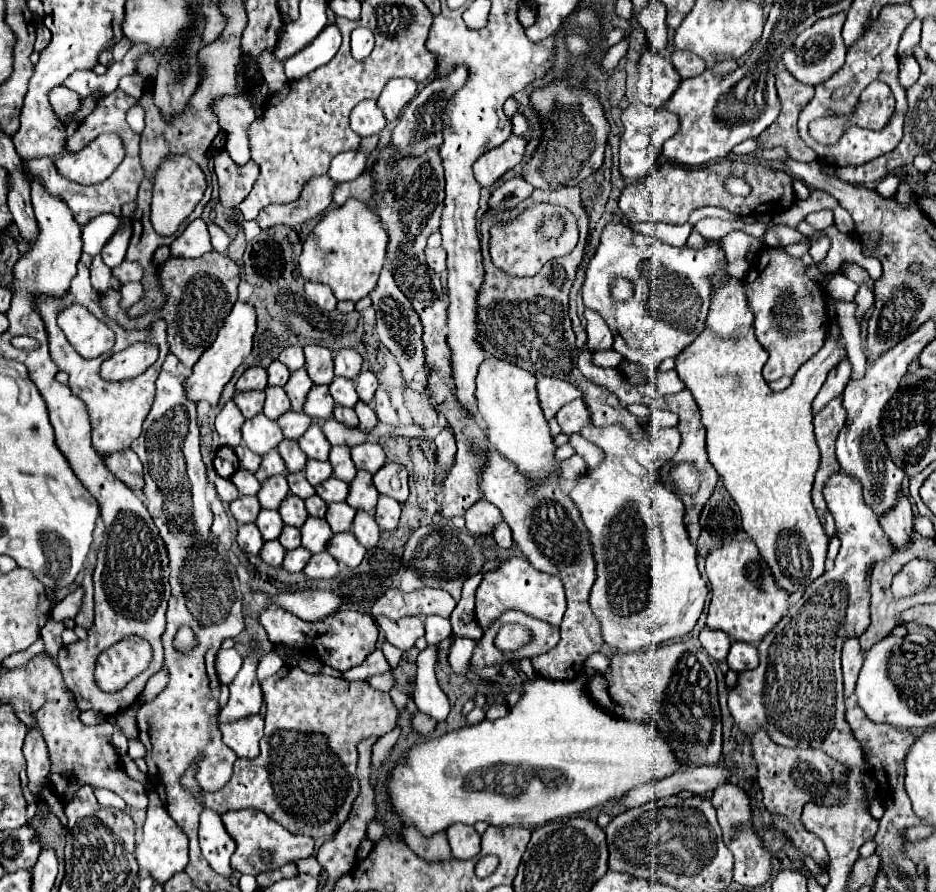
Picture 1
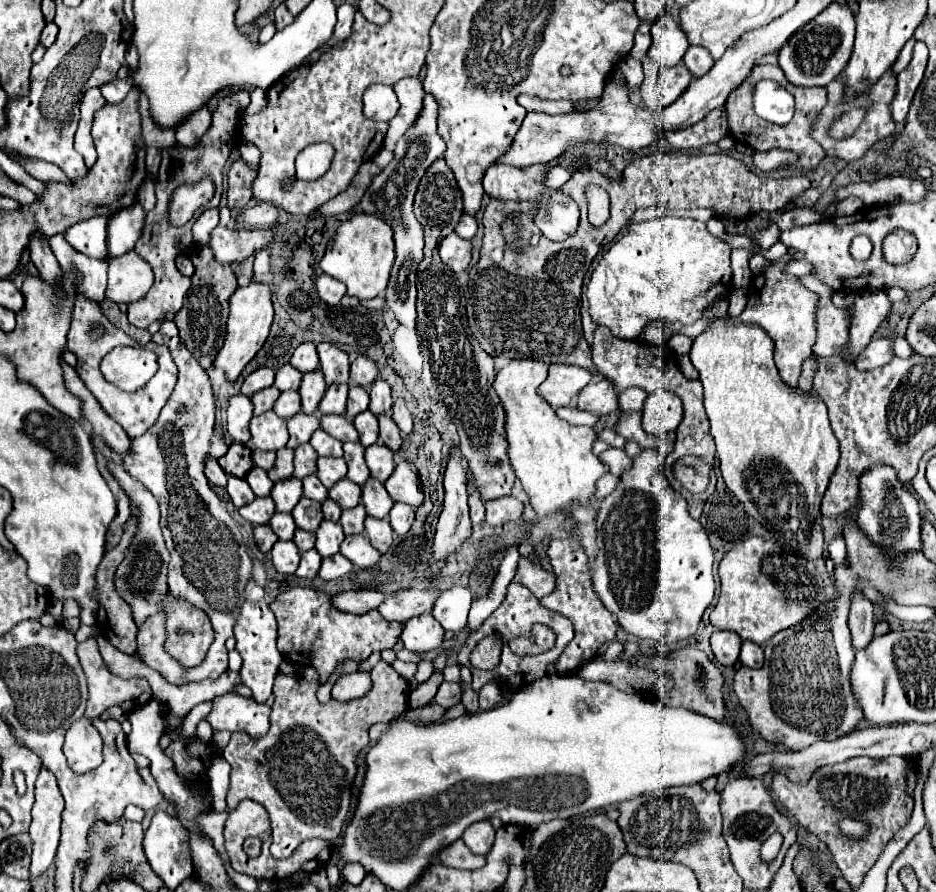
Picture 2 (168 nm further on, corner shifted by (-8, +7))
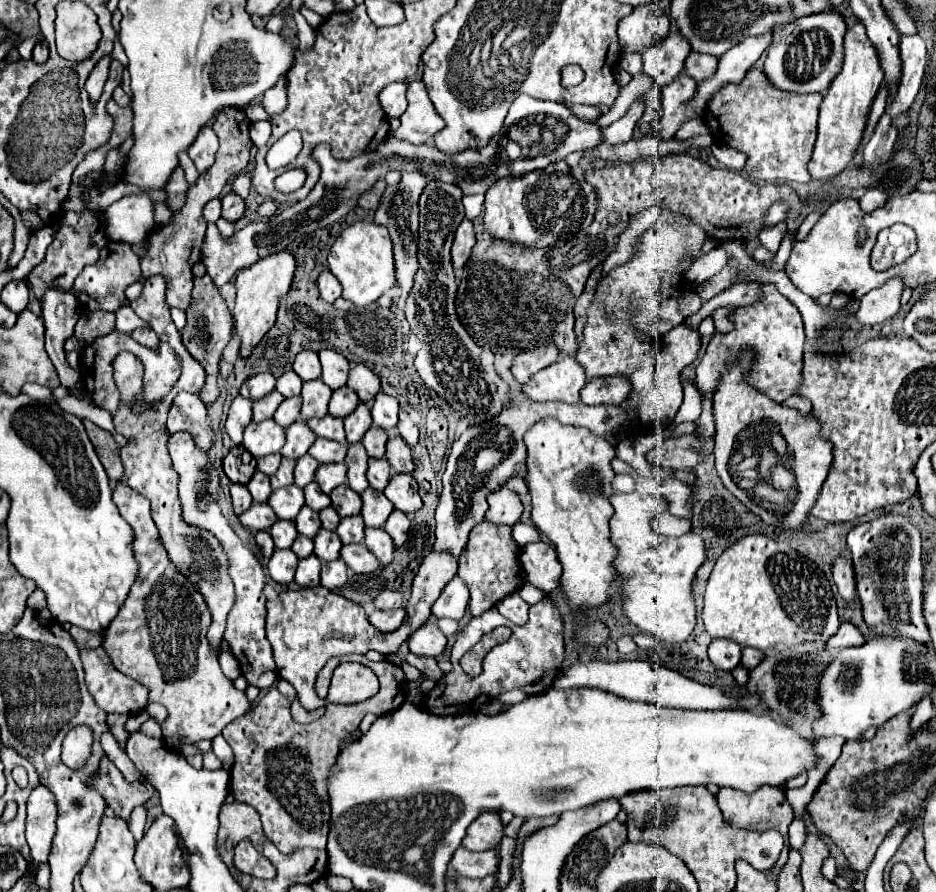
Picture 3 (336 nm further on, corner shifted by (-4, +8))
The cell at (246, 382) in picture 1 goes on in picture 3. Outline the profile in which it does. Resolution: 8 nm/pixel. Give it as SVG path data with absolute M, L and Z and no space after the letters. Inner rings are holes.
M257 373L253 377L249 377L241 389L239 389L239 395L255 401L255 399L261 399L265 397L267 393L271 393L275 389L275 377L271 373Z

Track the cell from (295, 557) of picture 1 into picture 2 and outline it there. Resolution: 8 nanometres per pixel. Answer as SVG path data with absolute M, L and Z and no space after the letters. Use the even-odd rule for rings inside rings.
M309 550L309 552L303 552L301 554L301 564L297 568L297 576L299 578L315 578L317 572L319 572L319 566L321 566L321 556L317 550Z

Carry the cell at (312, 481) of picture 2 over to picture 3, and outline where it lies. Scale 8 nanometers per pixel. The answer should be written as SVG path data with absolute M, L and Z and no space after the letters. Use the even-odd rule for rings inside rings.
M315 481L309 483L307 487L303 487L303 491L305 491L305 505L311 507L313 511L321 511L323 507L331 505L329 495L325 495L323 491L319 491L319 485Z

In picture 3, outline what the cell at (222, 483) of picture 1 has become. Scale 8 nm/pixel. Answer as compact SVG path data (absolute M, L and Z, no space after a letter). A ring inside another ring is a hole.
M231 483L229 485L229 491L231 491L231 499L233 499L233 511L237 515L241 515L243 511L247 511L253 503L253 497L249 493L249 489L241 483Z

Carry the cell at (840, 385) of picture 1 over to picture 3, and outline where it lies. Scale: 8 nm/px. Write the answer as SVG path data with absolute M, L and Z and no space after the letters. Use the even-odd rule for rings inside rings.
M899 279L887 281L883 287L869 291L859 299L855 319L859 325L879 325L889 321L899 311L899 297L903 283Z

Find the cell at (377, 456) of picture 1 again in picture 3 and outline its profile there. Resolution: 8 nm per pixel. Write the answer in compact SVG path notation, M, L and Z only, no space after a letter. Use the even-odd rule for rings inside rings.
M369 459L369 467L367 467L367 481L373 489L383 491L385 485L389 483L391 477L391 465L387 463L387 459Z

